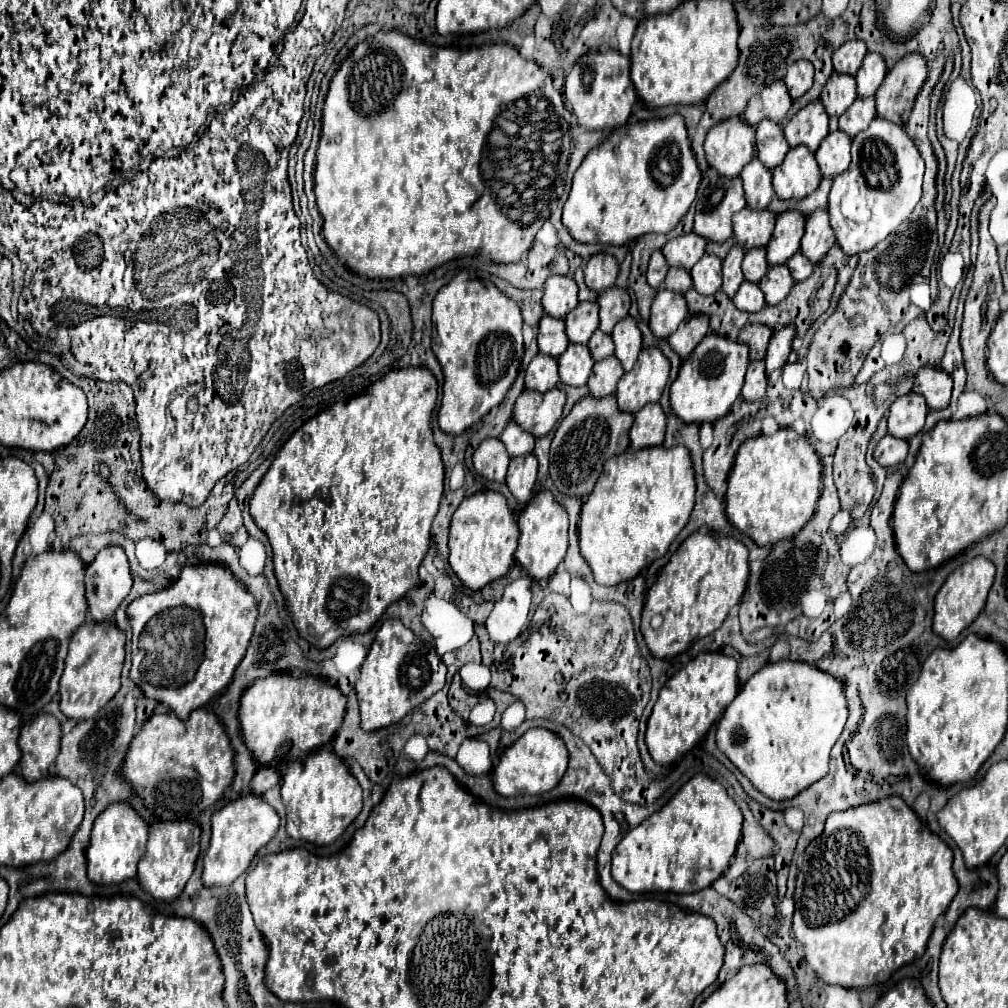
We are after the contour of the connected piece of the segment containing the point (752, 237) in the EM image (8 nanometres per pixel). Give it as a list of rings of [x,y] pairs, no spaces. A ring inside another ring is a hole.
[[[742,209],[734,215],[734,235],[736,243],[748,251],[754,247],[764,247],[772,235],[776,215],[768,209]]]

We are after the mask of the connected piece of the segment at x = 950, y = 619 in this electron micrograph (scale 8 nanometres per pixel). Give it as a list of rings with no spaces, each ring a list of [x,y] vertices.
[[[974,557],[974,559],[966,561],[964,565],[960,565],[958,569],[954,569],[948,575],[946,583],[942,585],[942,589],[936,595],[936,605],[934,605],[934,611],[936,611],[934,631],[938,635],[952,641],[962,633],[962,629],[966,629],[976,619],[976,615],[986,605],[986,595],[988,595],[988,591],[992,587],[994,573],[996,573],[996,569],[986,557]]]

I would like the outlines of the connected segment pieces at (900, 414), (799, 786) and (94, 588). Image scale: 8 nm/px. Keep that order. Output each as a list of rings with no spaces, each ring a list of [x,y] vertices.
[[[908,393],[904,397],[898,397],[890,407],[888,433],[898,439],[910,439],[924,427],[926,415],[928,405],[922,395]]]
[[[770,661],[740,687],[736,699],[724,711],[716,727],[716,745],[760,793],[782,801],[792,799],[828,773],[828,755],[842,735],[846,719],[848,703],[836,677],[806,661]]]
[[[104,547],[86,567],[86,599],[90,617],[94,621],[112,619],[130,589],[132,575],[122,547]]]

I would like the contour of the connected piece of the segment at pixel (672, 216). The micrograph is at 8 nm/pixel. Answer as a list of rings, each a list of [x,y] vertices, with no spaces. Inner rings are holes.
[[[670,115],[664,119],[648,119],[632,125],[624,125],[614,131],[618,143],[612,147],[612,133],[606,143],[594,147],[584,157],[582,165],[576,169],[570,197],[562,211],[562,223],[568,227],[570,235],[582,243],[602,243],[602,245],[626,245],[646,233],[668,233],[686,215],[700,185],[700,169],[690,147],[686,133],[686,123],[682,115]],[[668,159],[672,173],[664,175],[658,169],[658,161]]]

